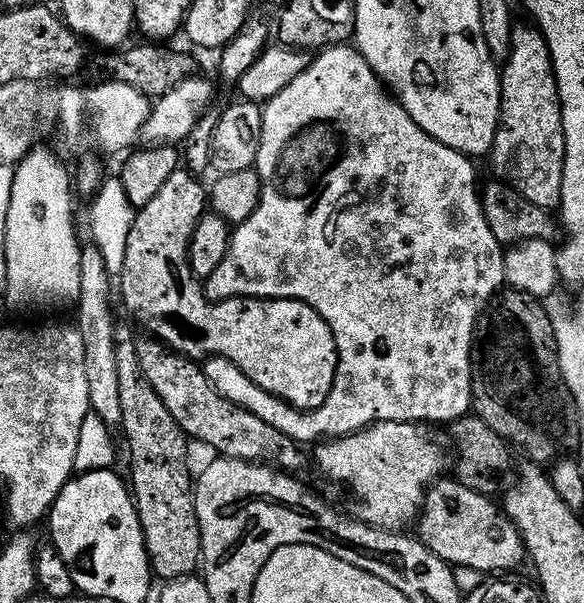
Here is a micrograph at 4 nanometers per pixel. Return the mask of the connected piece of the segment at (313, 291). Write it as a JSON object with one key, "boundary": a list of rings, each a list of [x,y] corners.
{"boundary":[[[331,45],[325,49],[319,50],[317,54],[311,58],[310,64],[308,64],[299,75],[292,77],[292,81],[288,81],[288,85],[284,85],[284,89],[280,89],[280,93],[276,93],[271,99],[265,100],[265,102],[261,104],[261,108],[262,124],[260,125],[260,143],[256,149],[252,168],[253,171],[258,174],[258,180],[260,181],[258,204],[256,205],[256,209],[252,209],[252,213],[248,213],[248,217],[243,223],[237,224],[237,226],[231,230],[228,253],[224,253],[224,261],[220,261],[220,265],[216,265],[216,269],[212,269],[212,273],[204,281],[204,290],[207,299],[211,301],[231,299],[237,295],[251,295],[257,299],[299,299],[308,305],[312,305],[312,309],[316,309],[316,313],[320,313],[320,317],[324,317],[324,321],[328,321],[328,329],[332,329],[332,337],[336,341],[336,349],[338,350],[336,377],[334,378],[332,389],[324,401],[324,405],[320,405],[316,411],[298,411],[296,408],[290,407],[284,400],[279,399],[277,395],[269,395],[267,391],[260,389],[260,385],[253,383],[240,368],[229,363],[227,359],[210,357],[205,360],[204,368],[208,381],[210,381],[216,390],[226,397],[228,401],[232,401],[236,405],[248,409],[248,413],[256,413],[256,417],[260,417],[260,421],[268,421],[268,425],[272,425],[272,429],[280,429],[280,433],[284,433],[295,441],[303,441],[302,439],[314,439],[313,441],[318,441],[323,437],[350,435],[353,431],[359,431],[362,427],[368,427],[371,423],[379,423],[380,421],[400,421],[401,423],[423,423],[426,425],[431,425],[430,423],[447,423],[447,425],[450,425],[461,419],[463,415],[471,410],[470,349],[474,345],[474,328],[478,326],[478,320],[482,312],[485,311],[487,303],[498,294],[506,277],[504,261],[502,260],[504,247],[503,244],[496,241],[496,237],[492,237],[492,229],[488,229],[488,221],[484,221],[484,209],[482,208],[482,200],[480,198],[480,183],[474,180],[474,167],[470,164],[473,163],[471,156],[460,153],[456,149],[452,149],[448,145],[436,141],[436,137],[424,133],[424,129],[420,129],[420,125],[416,125],[416,121],[412,121],[412,117],[402,108],[397,99],[388,93],[382,80],[374,74],[374,70],[368,65],[366,58],[361,55],[357,47],[353,45]]]}

